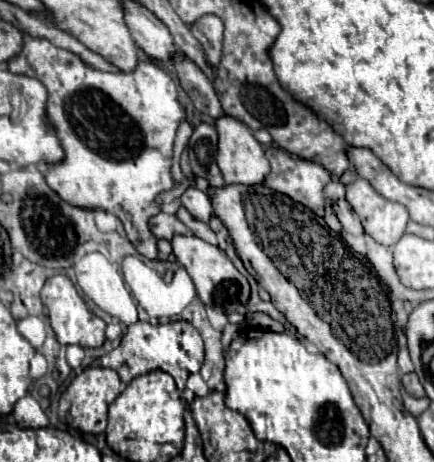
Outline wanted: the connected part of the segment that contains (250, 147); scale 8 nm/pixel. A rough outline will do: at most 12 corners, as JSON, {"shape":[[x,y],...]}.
{"shape":[[216,119],[226,185],[264,185],[270,163],[252,131]]}

